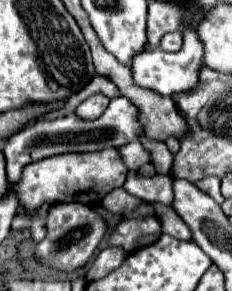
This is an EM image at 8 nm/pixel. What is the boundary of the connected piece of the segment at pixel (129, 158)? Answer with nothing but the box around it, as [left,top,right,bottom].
[118,141,150,169]

